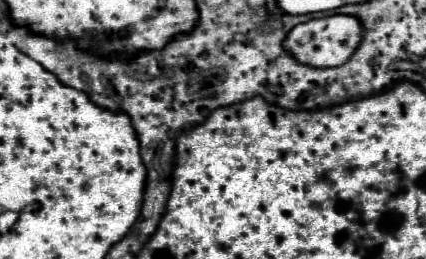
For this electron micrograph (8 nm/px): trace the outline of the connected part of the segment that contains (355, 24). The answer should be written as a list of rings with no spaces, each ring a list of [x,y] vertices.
[[[327,16],[327,18],[313,18],[309,22],[297,24],[283,40],[283,48],[287,54],[291,54],[297,62],[313,66],[313,68],[329,68],[329,66],[339,66],[345,64],[359,46],[361,40],[361,24],[353,16]]]

